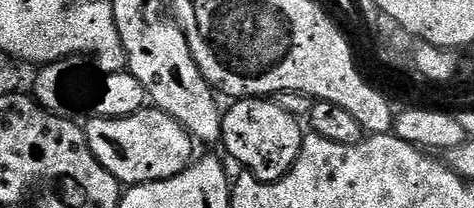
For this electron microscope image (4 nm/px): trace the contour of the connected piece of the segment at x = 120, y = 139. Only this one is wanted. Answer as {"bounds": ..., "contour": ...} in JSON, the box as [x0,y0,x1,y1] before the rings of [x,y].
{"bounds":[84,106,195,185],"contour":[[[152,106],[127,118],[103,118],[93,116],[90,124],[84,125],[85,137],[91,146],[91,154],[122,185],[150,184],[167,178],[175,178],[183,169],[189,167],[194,159],[195,141],[175,118]]]}

